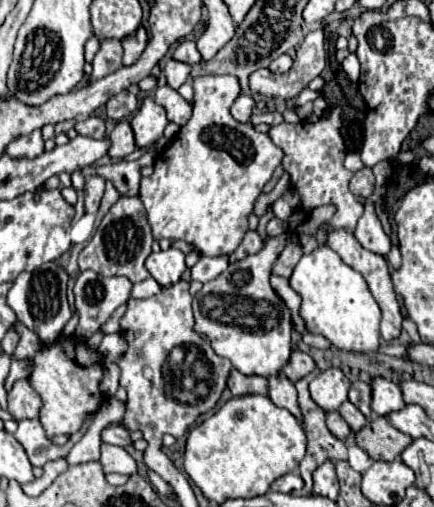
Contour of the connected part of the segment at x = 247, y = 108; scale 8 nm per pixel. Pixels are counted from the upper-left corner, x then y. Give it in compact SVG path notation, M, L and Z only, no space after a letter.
M239 95L237 101L235 101L233 107L231 107L231 115L233 115L233 119L237 119L239 123L249 123L251 113L253 113L253 107L255 107L255 101L253 101L251 95Z

